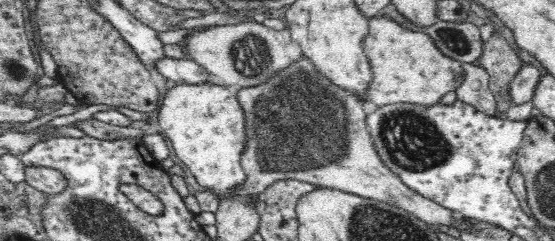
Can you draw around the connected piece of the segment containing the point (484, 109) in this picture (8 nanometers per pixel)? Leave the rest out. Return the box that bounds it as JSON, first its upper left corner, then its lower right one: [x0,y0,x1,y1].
[456,63,497,117]

